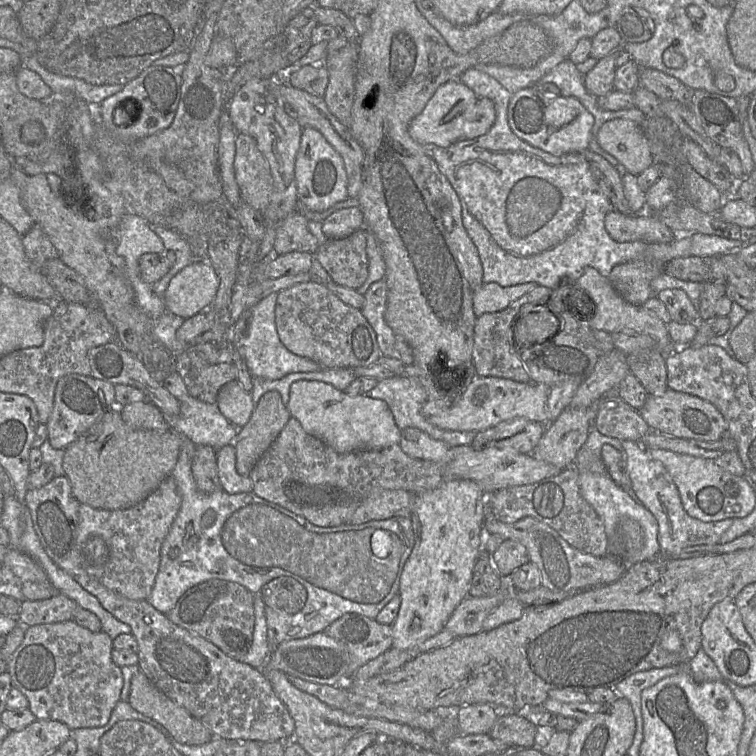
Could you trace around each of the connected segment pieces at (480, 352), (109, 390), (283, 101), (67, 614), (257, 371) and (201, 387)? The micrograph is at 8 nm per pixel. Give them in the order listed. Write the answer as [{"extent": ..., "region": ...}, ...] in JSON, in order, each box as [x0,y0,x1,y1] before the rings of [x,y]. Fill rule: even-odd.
[{"extent":[472,285,552,383],"region":[[[538,285],[510,303],[502,311],[482,314],[476,318],[472,348],[472,369],[475,375],[505,378],[520,383],[531,382],[528,372],[519,358],[520,355],[514,348],[514,328],[511,328],[511,322],[522,307],[527,305],[546,306],[551,294],[552,290],[550,288]]]},{"extent":[46,374,117,449],"region":[[[68,374],[60,378],[55,387],[52,412],[46,423],[48,441],[55,449],[66,449],[96,424],[104,414],[117,406],[115,385],[90,376]]]},{"extent":[271,82,363,198],"region":[[[279,82],[271,86],[271,93],[286,113],[293,117],[302,129],[312,128],[323,135],[329,144],[341,156],[346,176],[348,198],[357,198],[361,188],[361,175],[363,166],[363,150],[351,136],[348,127],[343,125],[328,109],[324,97],[314,96],[306,91],[294,88],[290,83]]]},{"extent":[17,593,77,627],"region":[[[60,593],[45,600],[24,600],[21,603],[17,619],[19,623],[27,627],[63,622],[73,619],[77,605],[68,596]]]},{"extent":[235,293,321,380],"region":[[[271,293],[255,304],[251,309],[251,316],[246,335],[235,345],[245,361],[249,372],[253,377],[266,380],[277,380],[294,372],[319,371],[321,366],[301,356],[291,353],[281,343],[275,324],[275,306],[277,293]]]},{"extent":[175,350,238,404],"region":[[[192,350],[175,354],[175,372],[184,381],[190,396],[208,404],[217,403],[220,389],[228,382],[236,380],[238,375],[238,369],[233,363],[210,364]]]}]

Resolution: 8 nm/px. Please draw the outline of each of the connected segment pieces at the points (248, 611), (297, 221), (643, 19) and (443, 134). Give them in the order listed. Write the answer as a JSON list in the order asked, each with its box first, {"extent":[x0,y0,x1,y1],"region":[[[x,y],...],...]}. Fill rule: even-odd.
[{"extent":[166,579,254,662],"region":[[[212,579],[188,589],[166,616],[172,623],[205,638],[227,656],[241,662],[252,644],[253,598],[254,595],[238,583]]]},{"extent":[272,212,317,256],"region":[[[291,212],[278,224],[272,248],[274,256],[293,251],[313,254],[317,248],[317,239],[308,231],[308,219],[302,212]]]},{"extent":[615,6,655,43],"region":[[[627,6],[621,11],[615,28],[622,39],[622,43],[642,43],[653,36],[655,24],[645,9]]]},{"extent":[409,80,478,147],"region":[[[450,80],[436,89],[423,111],[409,125],[410,136],[424,146],[448,147],[462,138],[466,124],[473,120],[478,97],[460,80]]]}]

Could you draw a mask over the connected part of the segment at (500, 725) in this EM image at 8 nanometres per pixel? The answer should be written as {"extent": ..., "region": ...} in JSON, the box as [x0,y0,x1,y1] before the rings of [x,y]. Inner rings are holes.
{"extent":[489,713,537,748],"region":[[[524,713],[500,714],[489,735],[511,747],[531,748],[535,746],[537,725]]]}

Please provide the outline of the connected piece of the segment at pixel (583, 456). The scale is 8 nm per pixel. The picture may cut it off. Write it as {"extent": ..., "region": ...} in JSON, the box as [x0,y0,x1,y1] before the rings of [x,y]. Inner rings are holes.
{"extent":[573,428,624,474],"region":[[[594,428],[588,433],[587,439],[578,450],[573,467],[579,471],[607,474],[606,466],[601,459],[601,448],[604,444],[610,444],[624,455],[622,441],[601,434]]]}

